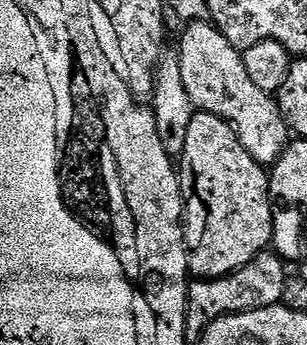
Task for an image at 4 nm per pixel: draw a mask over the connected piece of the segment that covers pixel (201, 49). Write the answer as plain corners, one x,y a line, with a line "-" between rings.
193,21
183,26
178,56
182,67
182,84
190,95
193,110
212,113
236,130
238,139
252,158
262,166
276,164
290,144
290,130
280,115
277,98
262,91
246,75
246,63
241,50
235,49
208,21

